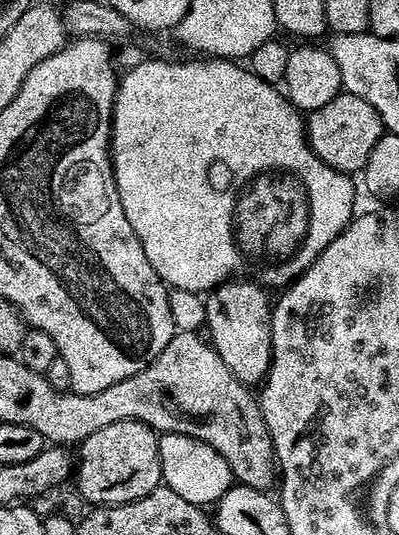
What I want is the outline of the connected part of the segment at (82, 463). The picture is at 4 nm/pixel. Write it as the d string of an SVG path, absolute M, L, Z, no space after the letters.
M121 421L100 427L80 443L76 453L78 493L90 507L123 505L144 499L163 484L160 467L159 434L142 421Z

